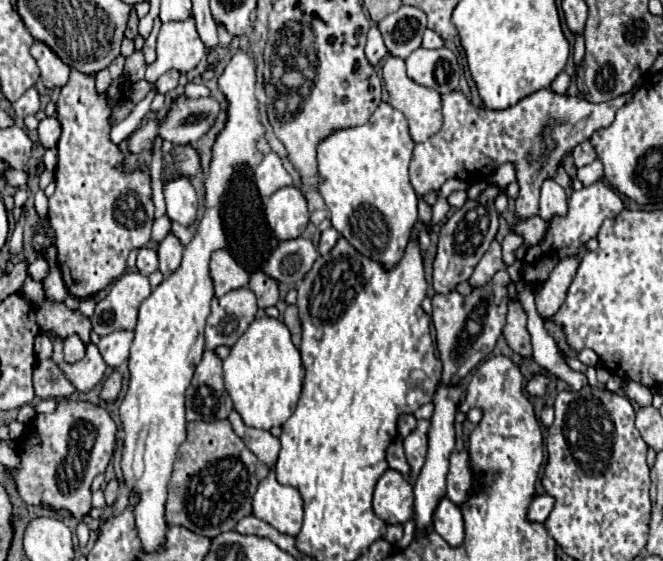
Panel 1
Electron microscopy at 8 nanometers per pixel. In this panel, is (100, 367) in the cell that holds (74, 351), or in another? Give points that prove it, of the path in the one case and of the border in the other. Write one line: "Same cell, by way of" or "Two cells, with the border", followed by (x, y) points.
Two cells, with the border (64, 346), (64, 361), (69, 364), (74, 364), (82, 361), (82, 359), (86, 356), (86, 345)

